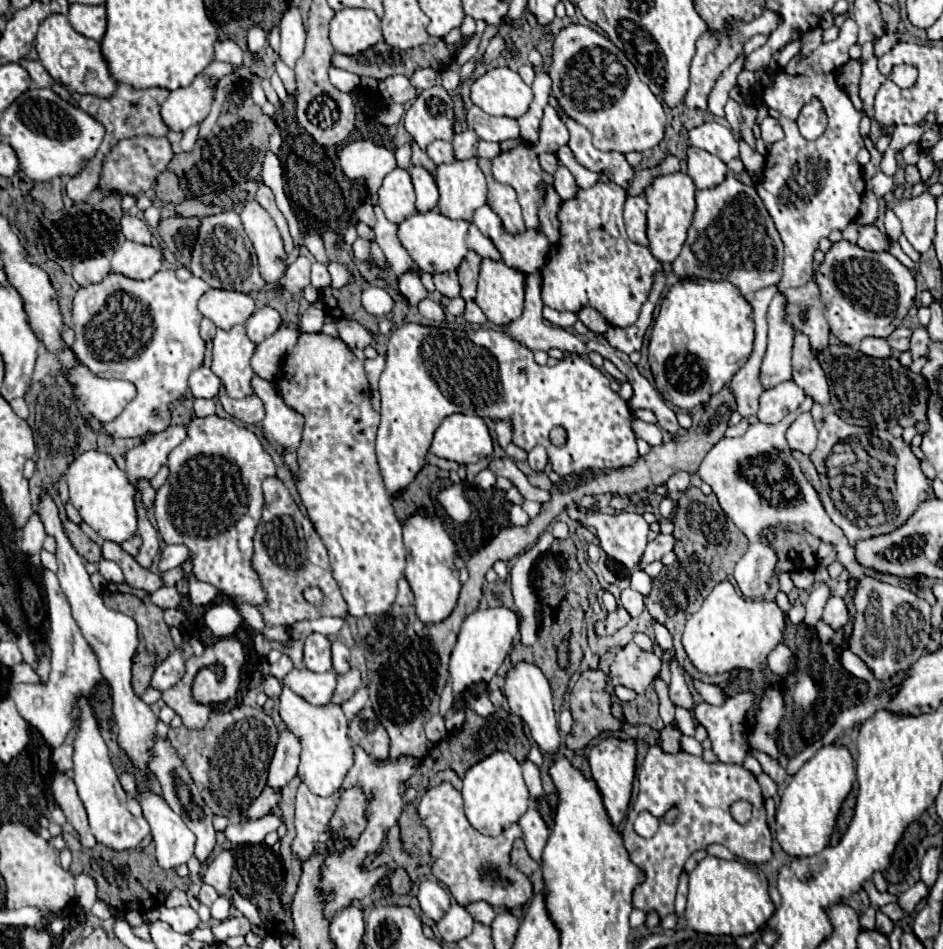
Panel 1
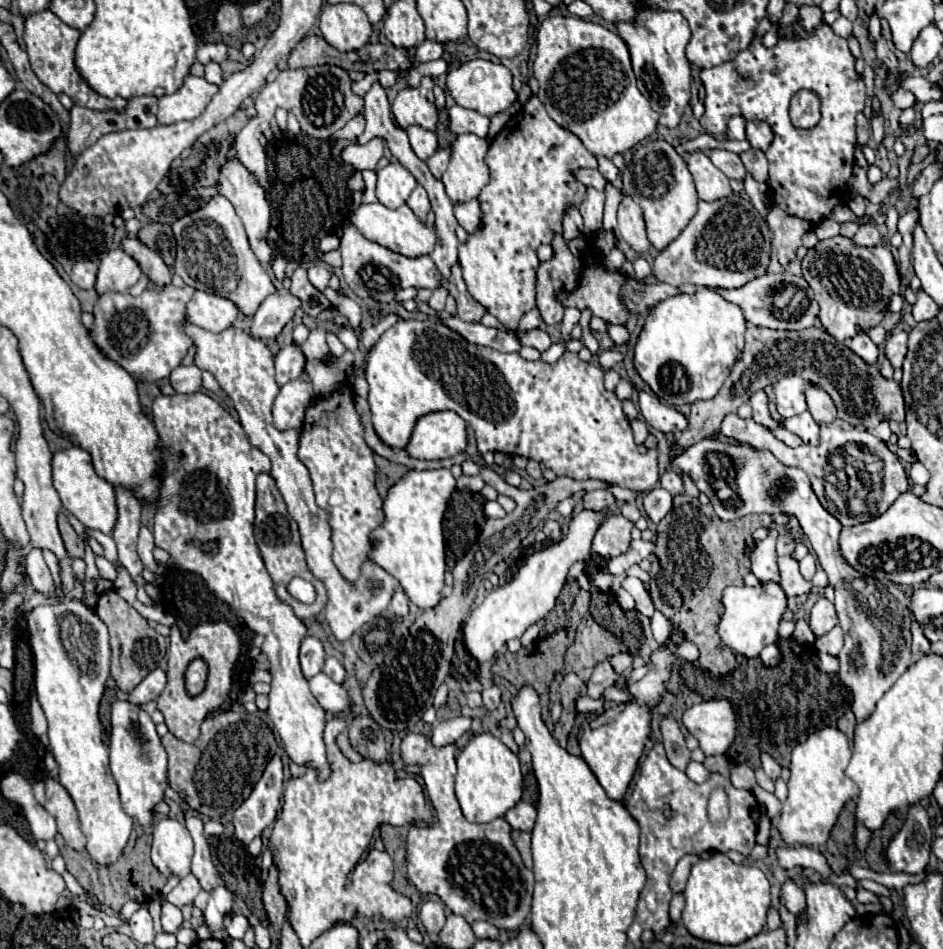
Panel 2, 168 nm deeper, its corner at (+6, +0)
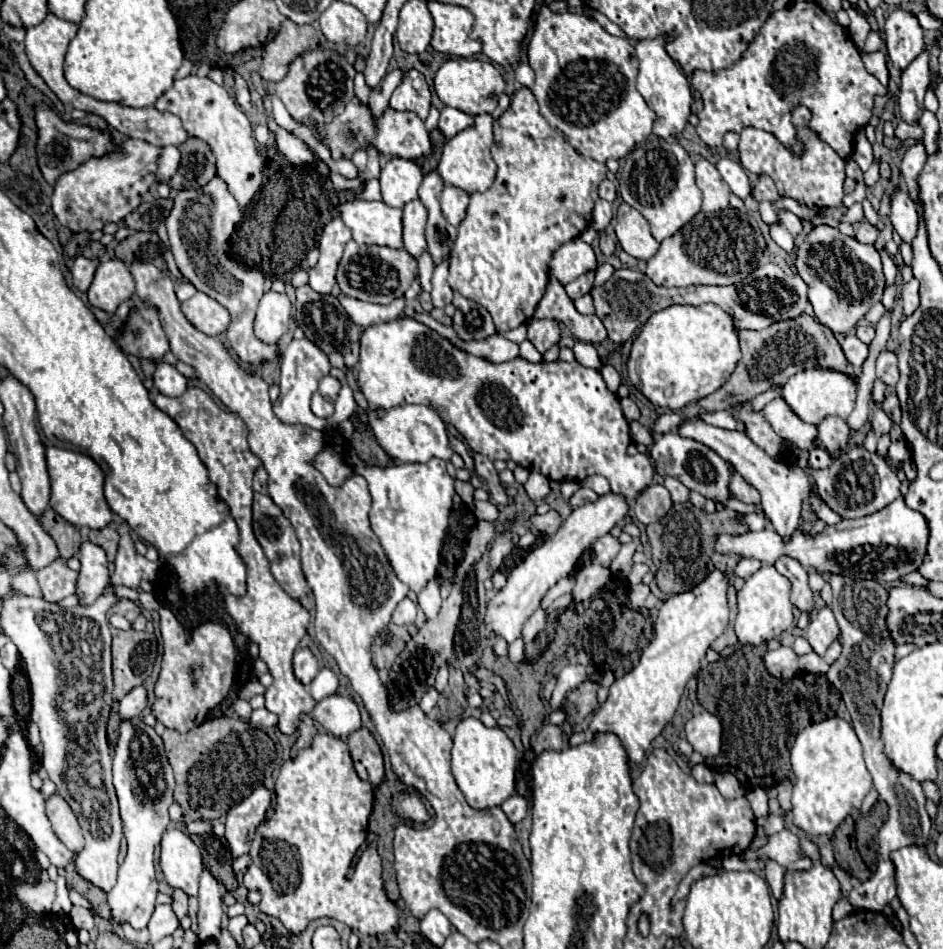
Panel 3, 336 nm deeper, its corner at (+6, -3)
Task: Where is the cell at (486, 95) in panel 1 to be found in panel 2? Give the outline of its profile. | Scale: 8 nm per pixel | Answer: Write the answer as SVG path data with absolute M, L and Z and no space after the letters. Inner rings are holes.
M484 59L466 61L446 75L446 91L452 95L452 99L466 109L474 109L486 117L492 117L500 111L506 111L514 101L516 93L512 89L512 73L502 63L492 63Z

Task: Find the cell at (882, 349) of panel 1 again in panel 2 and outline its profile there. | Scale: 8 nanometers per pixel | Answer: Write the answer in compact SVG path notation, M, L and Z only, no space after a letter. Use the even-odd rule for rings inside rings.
M858 333L856 337L848 339L846 345L848 345L860 359L864 359L866 363L870 363L870 365L876 363L876 359L878 359L878 347L872 343L872 339L870 339L866 333Z

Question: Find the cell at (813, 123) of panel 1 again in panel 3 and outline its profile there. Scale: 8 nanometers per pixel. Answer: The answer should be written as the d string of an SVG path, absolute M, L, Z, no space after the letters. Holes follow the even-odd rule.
M797 106L792 111L792 121L798 130L802 130L802 142L806 142L806 152L802 158L792 156L778 140L774 134L758 128L746 128L740 134L740 162L746 170L754 174L768 174L774 178L776 188L782 196L792 196L796 200L802 200L806 204L814 206L826 206L826 208L838 208L842 206L842 184L844 184L844 166L846 162L824 142L820 142L814 134L808 130L808 120L811 120L812 113L805 106Z

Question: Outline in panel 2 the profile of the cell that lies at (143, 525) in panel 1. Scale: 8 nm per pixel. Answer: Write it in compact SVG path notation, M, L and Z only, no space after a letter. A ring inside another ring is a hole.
M116 487L116 505L118 505L118 521L114 525L112 537L118 547L118 559L128 569L128 573L136 579L144 565L136 553L136 541L140 531L140 501L132 495L132 491L124 487Z

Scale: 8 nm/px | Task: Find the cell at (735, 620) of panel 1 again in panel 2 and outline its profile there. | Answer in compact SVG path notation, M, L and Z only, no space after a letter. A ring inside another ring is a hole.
M762 581L758 587L748 587L748 585L726 587L722 603L724 603L724 615L718 625L718 635L726 647L746 657L758 657L758 653L766 645L776 641L778 623L788 607L780 583L774 581Z

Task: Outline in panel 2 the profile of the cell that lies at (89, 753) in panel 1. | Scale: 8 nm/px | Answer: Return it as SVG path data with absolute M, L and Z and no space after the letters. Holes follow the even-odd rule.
M76 601L34 607L24 621L34 655L36 697L48 721L50 751L58 763L60 785L70 793L78 809L82 833L88 839L86 851L98 865L112 865L122 855L134 821L122 811L118 785L110 775L108 747L102 741L98 717L100 699L106 689L106 679L110 677L108 627L92 607L80 607Z

